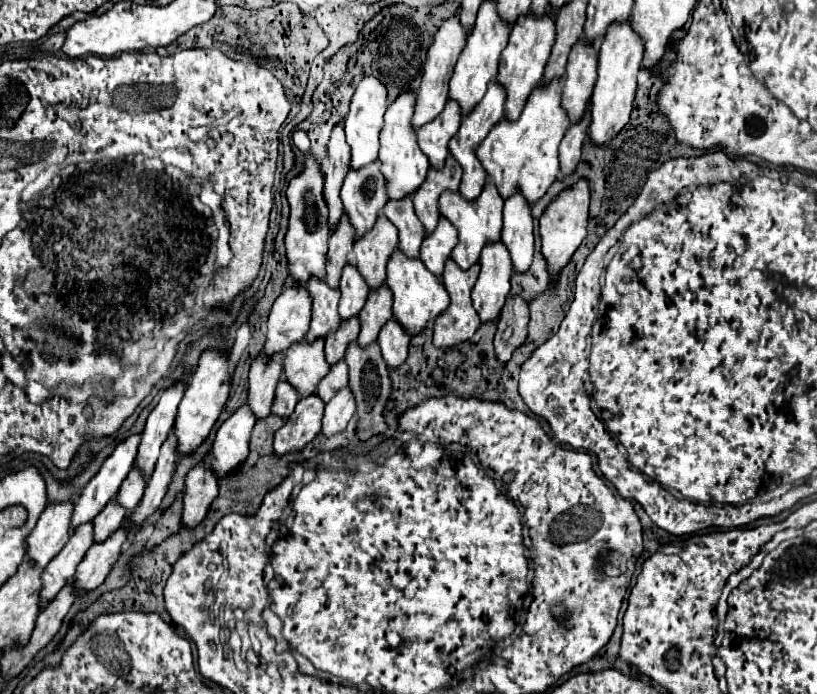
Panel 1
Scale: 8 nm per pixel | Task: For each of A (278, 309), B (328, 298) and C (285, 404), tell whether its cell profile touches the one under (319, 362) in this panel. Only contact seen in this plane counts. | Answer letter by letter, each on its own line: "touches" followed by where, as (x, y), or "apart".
A: touches (292, 345)
B: touches (313, 340)
C: touches (292, 386)

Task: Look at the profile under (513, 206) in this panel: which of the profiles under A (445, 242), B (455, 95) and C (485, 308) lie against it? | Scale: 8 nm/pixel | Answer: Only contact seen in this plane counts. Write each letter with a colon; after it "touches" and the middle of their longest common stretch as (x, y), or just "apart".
A: apart
B: apart
C: touches (509, 255)

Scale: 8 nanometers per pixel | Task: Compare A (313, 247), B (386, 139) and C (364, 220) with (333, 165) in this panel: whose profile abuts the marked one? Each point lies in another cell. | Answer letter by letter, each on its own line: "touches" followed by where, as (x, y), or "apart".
A: touches (324, 199)
B: apart
C: touches (340, 191)

